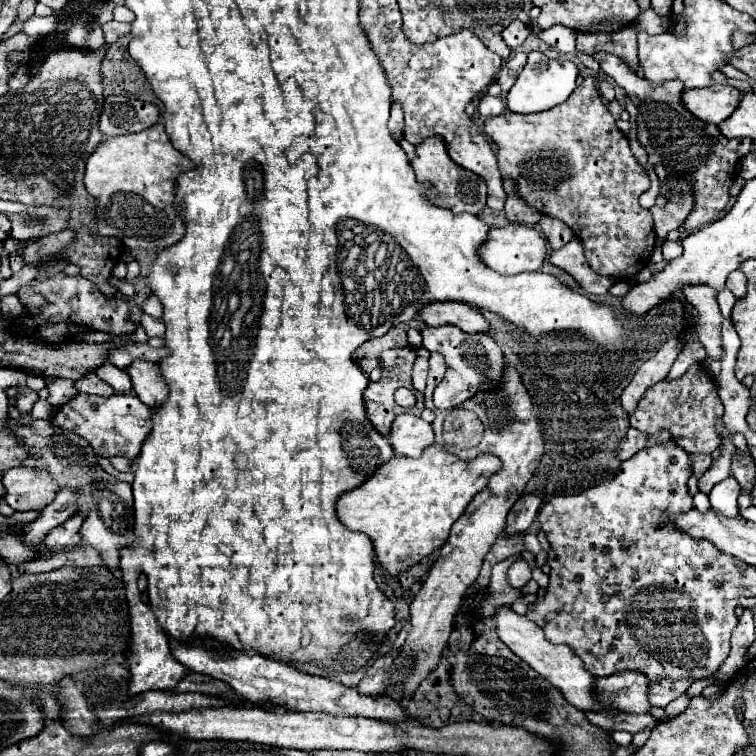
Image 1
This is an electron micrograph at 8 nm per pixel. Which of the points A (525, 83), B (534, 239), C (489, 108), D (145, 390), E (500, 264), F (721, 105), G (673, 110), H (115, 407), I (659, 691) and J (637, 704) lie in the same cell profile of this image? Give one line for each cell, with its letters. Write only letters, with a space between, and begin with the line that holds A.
A
B E
C
D
F
G
H
I
J

